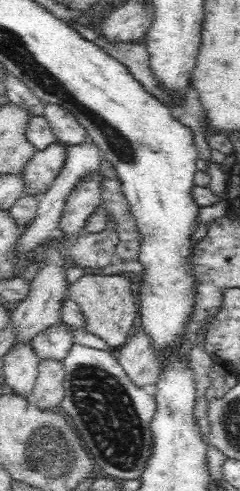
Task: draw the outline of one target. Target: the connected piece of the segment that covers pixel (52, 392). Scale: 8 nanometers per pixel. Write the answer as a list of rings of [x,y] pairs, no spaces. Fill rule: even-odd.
[[[42,359],[39,361],[39,371],[33,392],[26,397],[28,404],[34,405],[40,410],[59,409],[65,394],[63,383],[63,361]]]

